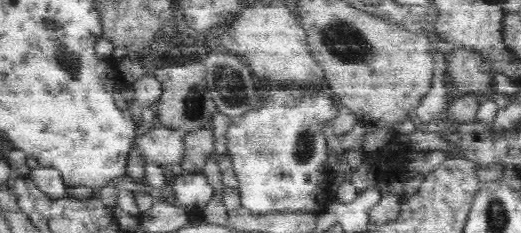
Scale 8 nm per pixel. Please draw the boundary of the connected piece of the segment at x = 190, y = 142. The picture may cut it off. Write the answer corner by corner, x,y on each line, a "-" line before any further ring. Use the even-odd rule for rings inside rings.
203,127
185,134
187,154
181,164
185,174
199,174
211,157
219,156
212,128

